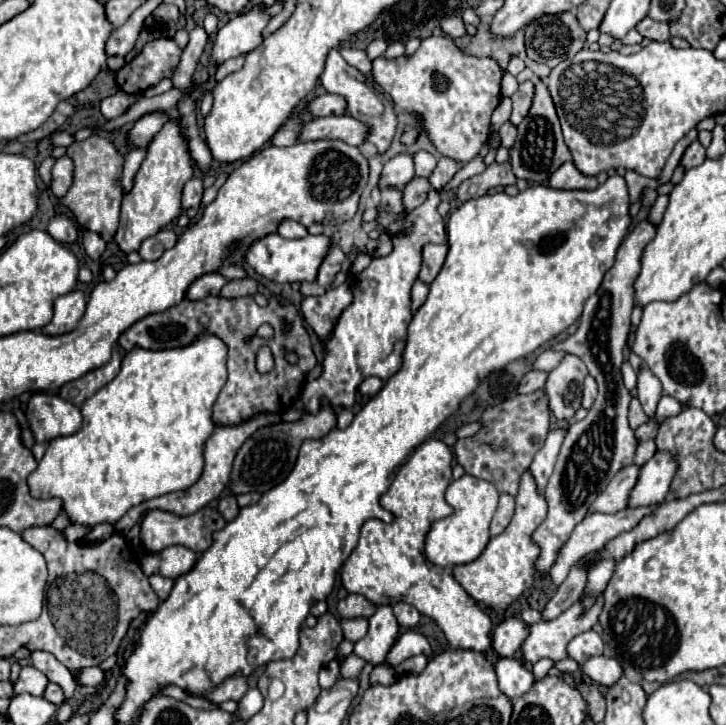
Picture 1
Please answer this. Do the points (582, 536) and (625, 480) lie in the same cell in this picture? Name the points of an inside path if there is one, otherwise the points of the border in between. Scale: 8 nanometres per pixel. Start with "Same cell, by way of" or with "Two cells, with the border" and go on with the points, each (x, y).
Two cells, with the border (590, 513), (600, 512), (605, 514), (614, 514), (615, 512), (621, 512), (621, 510), (625, 510), (625, 508), (628, 507)

